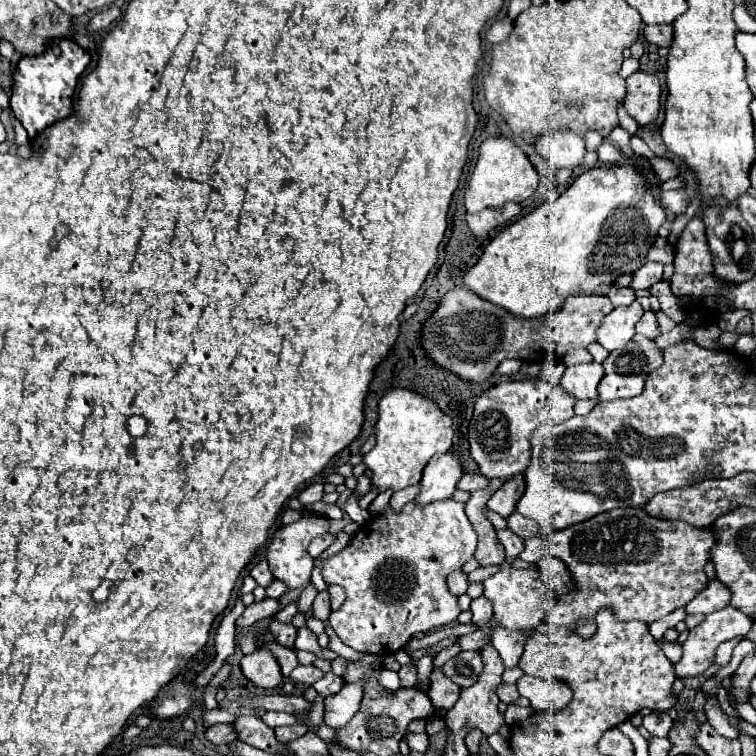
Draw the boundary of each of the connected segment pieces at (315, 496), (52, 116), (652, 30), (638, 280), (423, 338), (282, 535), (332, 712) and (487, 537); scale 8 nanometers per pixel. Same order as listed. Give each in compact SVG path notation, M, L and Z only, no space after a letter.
M310 483L306 489L302 489L300 491L300 495L298 495L298 501L302 503L302 505L312 505L312 503L316 503L316 501L320 501L322 499L322 495L324 495L324 489L322 489L322 483Z
M52 39L40 55L24 55L14 71L10 107L30 137L72 113L72 95L78 79L90 63L90 53L72 39Z
M646 25L642 35L646 37L648 43L654 43L658 47L670 47L672 43L672 25Z
M646 263L646 265L642 265L642 267L632 275L630 287L632 287L634 291L636 291L636 289L648 289L650 285L654 285L656 281L662 279L662 269L664 269L662 263Z
M466 287L452 289L444 295L438 309L424 321L420 331L420 347L442 369L454 373L462 381L486 381L504 359L526 361L538 351L564 357L566 351L596 343L596 331L604 317L612 311L612 303L604 295L578 295L568 299L566 307L548 313L544 319L516 319L508 311L480 299Z
M302 511L302 517L296 523L284 525L274 533L272 543L268 545L266 559L270 563L272 575L282 581L288 589L304 589L310 585L310 575L312 575L312 557L308 555L308 545L314 537L326 533L330 527L330 521L322 515L316 515L312 511Z
M354 683L354 685L344 685L338 693L330 695L324 699L324 723L332 729L342 727L360 707L362 699L362 687L364 683Z
M490 479L490 485L484 491L472 493L470 501L466 503L468 519L470 519L470 523L472 523L472 527L474 527L476 535L478 535L478 547L476 547L474 557L480 563L480 567L502 565L504 563L504 547L496 539L492 523L482 513L482 507L494 495L494 491L498 491L498 487L502 483L504 483L504 479Z

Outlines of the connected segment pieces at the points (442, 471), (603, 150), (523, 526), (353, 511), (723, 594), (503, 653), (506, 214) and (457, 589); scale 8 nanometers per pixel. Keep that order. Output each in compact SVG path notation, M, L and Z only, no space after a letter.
M452 453L432 459L432 463L428 463L428 467L424 469L424 475L420 479L420 493L414 501L424 507L434 501L452 499L460 475L462 467Z
M604 141L598 149L598 161L600 163L618 163L622 159L622 153L608 141Z
M514 511L514 513L508 517L508 527L510 527L516 535L520 535L522 539L528 539L528 537L532 537L532 535L538 533L536 521L520 515L518 511Z
M352 495L350 501L346 503L346 515L348 515L352 521L360 523L360 525L366 525L366 523L372 521L372 515L370 515L368 511L364 511L364 509L358 507L358 499L356 499L354 495Z
M710 579L708 585L688 605L686 613L712 613L730 605L730 591L720 579Z
M492 623L492 645L498 649L504 667L512 669L518 665L520 657L522 657L522 647L524 647L524 639L528 635L516 635L512 631L504 631L504 627L496 627L496 623Z
M506 203L504 207L496 207L496 209L484 209L476 215L466 215L466 223L472 231L472 235L476 237L486 237L492 229L510 223L516 215L520 215L522 207L516 203Z
M462 571L450 573L450 575L448 575L448 589L450 589L450 593L452 593L454 597L464 595L466 589L468 589L468 579L466 579L466 575L464 575Z

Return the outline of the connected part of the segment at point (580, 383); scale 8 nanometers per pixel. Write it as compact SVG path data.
M596 361L586 365L572 365L572 367L566 367L560 379L560 385L568 393L576 395L576 399L596 399L598 397L596 387L602 375L604 375L604 367Z

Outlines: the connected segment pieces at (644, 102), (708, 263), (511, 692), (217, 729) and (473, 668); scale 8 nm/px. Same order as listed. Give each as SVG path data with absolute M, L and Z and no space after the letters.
M636 71L628 79L628 91L624 107L630 117L640 125L648 125L658 117L660 111L660 83L658 77L646 71Z
M694 215L694 219L686 225L674 253L674 295L690 295L694 299L722 295L720 283L712 279L712 257L704 243L704 225L700 223L700 215Z
M500 683L500 687L498 687L496 693L498 693L498 697L500 697L502 703L514 703L520 697L516 685L506 685L506 683Z
M212 725L206 729L206 741L214 743L214 745L224 745L236 739L236 733L232 729L232 725Z
M460 651L442 665L442 671L458 687L472 687L482 671L482 657L478 651Z

